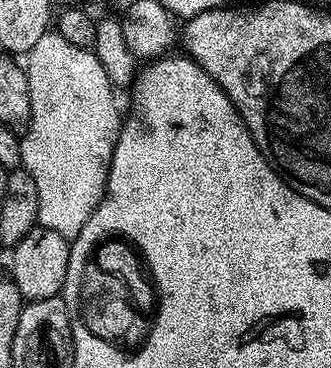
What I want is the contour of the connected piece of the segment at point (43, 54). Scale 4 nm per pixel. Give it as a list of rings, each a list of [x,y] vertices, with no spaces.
[[[50,29],[35,43],[34,49],[28,51],[26,70],[30,85],[30,121],[28,130],[20,135],[20,167],[34,177],[34,186],[38,189],[37,224],[71,241],[82,233],[82,225],[90,221],[90,213],[104,200],[108,166],[120,136],[122,107],[120,111],[116,104],[117,92],[96,52],[70,45],[55,29]]]

